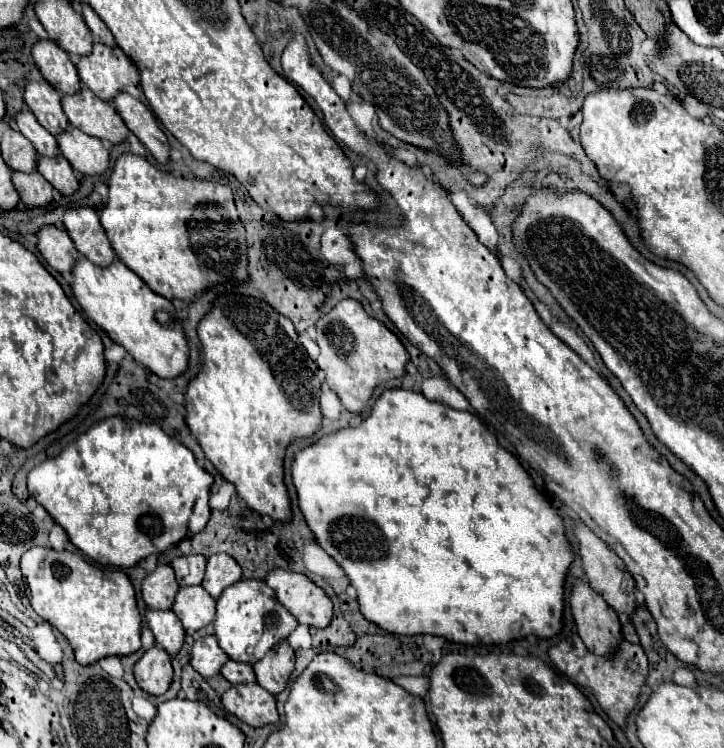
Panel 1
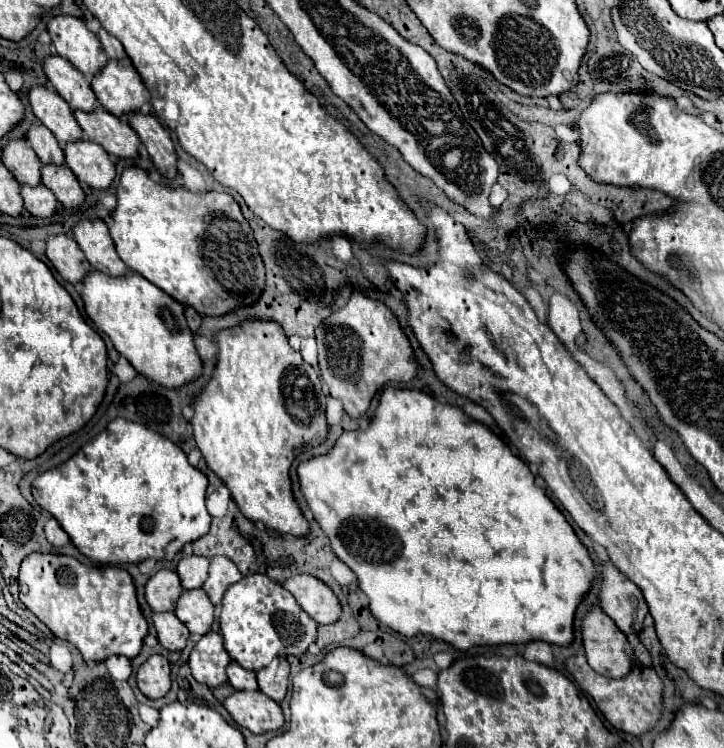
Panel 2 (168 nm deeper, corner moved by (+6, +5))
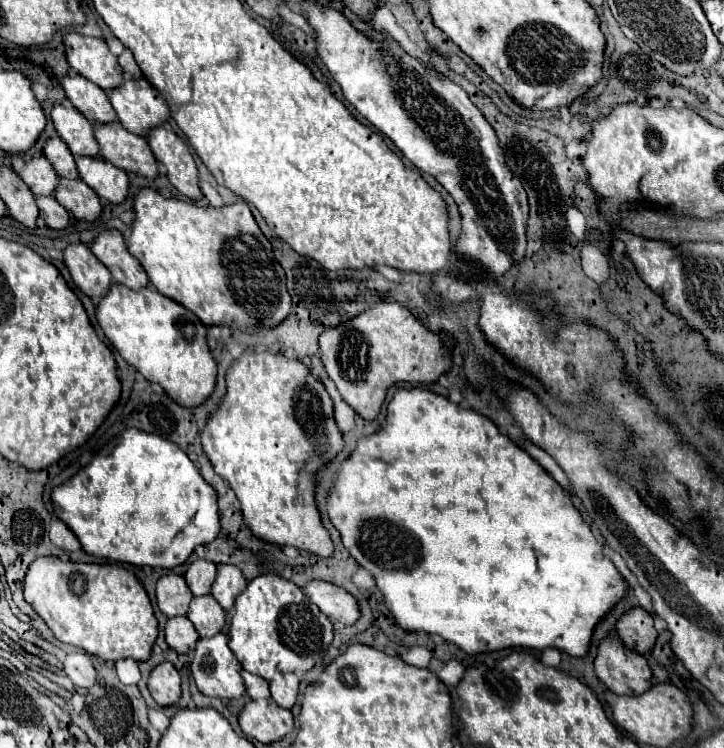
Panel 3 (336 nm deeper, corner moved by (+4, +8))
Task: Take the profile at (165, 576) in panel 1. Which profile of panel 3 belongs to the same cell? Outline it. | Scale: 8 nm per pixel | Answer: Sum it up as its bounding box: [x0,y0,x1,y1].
[156,574,192,618]

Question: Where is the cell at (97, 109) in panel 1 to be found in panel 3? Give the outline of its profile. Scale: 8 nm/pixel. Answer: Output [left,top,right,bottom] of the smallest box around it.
[94,122,158,178]

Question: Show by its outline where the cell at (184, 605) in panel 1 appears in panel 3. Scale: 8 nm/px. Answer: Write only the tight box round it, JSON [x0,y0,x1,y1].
[188,594,226,638]

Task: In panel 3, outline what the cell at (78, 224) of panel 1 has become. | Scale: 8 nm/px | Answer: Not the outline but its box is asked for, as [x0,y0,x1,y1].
[90,230,150,290]

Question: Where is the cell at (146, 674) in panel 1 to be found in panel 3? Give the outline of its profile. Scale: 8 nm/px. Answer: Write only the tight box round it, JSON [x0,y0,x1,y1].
[148,662,180,706]

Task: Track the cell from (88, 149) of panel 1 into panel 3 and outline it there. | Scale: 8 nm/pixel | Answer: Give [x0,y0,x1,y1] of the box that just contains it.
[76,156,130,204]

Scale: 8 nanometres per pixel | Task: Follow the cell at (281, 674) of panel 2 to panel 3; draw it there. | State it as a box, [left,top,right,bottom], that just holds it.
[270,674,298,708]

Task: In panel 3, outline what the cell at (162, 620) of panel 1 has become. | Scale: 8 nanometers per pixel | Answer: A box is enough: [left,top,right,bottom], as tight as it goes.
[166,616,200,654]

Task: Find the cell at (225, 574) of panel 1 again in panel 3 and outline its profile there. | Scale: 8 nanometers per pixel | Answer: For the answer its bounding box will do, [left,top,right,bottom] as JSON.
[212,564,248,612]

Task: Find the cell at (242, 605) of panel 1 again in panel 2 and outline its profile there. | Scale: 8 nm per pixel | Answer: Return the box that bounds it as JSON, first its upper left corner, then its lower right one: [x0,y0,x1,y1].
[218,573,316,689]

